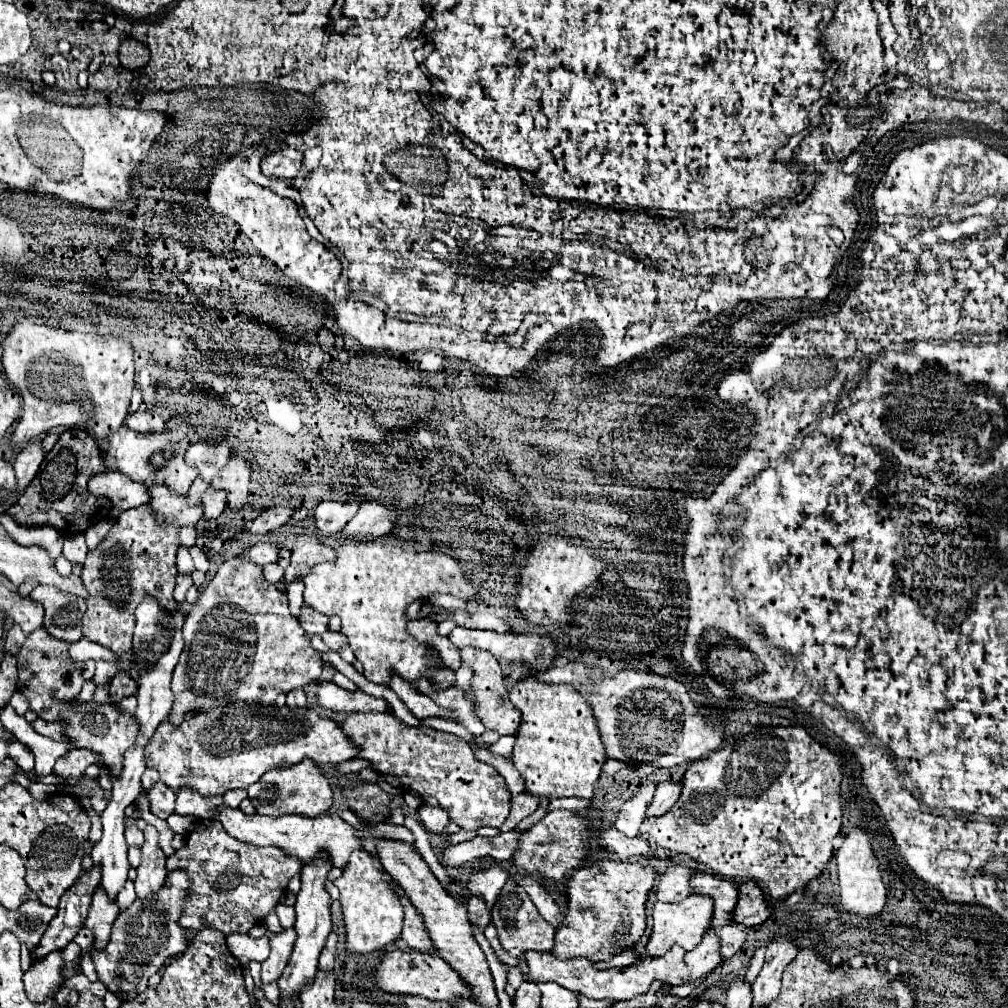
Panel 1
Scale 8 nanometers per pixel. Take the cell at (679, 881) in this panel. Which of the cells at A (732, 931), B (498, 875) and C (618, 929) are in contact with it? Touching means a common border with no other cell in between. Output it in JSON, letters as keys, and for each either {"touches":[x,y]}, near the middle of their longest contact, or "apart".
{"A":"apart","B":"apart","C":{"touches":[655,879]}}

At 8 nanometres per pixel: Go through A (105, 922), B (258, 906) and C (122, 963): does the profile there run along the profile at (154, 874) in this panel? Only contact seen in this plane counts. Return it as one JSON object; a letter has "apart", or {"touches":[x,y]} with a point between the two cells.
{"A":"apart","B":{"touches":[165,866]},"C":{"touches":[155,895]}}

